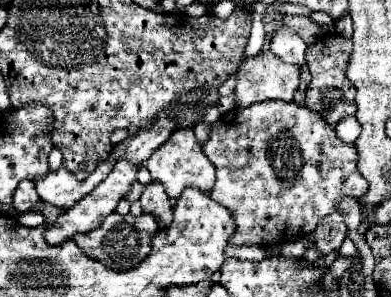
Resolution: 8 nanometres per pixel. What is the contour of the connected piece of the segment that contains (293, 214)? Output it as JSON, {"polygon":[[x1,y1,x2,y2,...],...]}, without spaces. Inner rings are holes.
{"polygon":[[271,100,243,110,229,110,211,126,211,136,203,144,203,152,217,166,217,180,211,190,211,198,235,214,237,230,235,238,231,238,231,244,273,246,303,238,311,234,319,220,331,214,341,200,347,196,361,198,367,192,367,180,359,174,357,168,355,146,341,142,335,130,327,126,319,114,297,106,295,102],[293,140,295,150,303,158,303,164,293,164]]}

